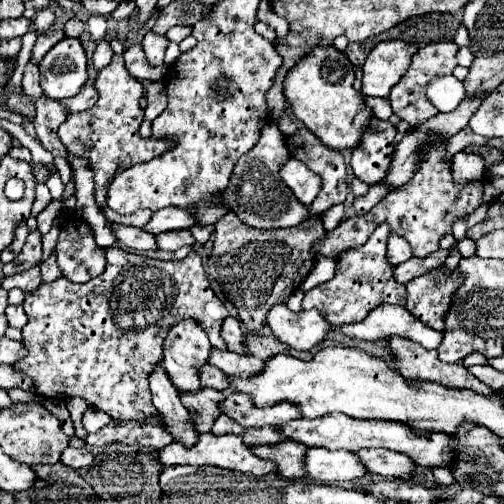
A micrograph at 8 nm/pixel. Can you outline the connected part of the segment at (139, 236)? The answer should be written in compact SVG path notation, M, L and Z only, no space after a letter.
M113 224L113 230L115 230L119 242L127 248L133 248L133 250L157 250L159 248L155 236L149 232L143 232L141 228Z

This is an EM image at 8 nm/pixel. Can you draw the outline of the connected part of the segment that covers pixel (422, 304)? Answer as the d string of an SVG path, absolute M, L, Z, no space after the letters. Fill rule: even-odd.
M441 266L435 272L423 274L407 284L407 310L423 324L443 330L443 312L451 306L451 296L459 288L459 268L447 270Z

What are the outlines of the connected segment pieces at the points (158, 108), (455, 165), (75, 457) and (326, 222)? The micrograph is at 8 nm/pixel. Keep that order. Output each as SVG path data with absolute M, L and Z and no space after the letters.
M151 82L145 88L145 98L147 98L147 108L145 108L145 118L155 120L167 106L167 94L163 82Z
M459 152L453 156L451 162L451 176L455 180L455 184L463 186L475 180L481 180L485 174L485 166L483 166L483 158L479 154L465 154Z
M67 446L65 452L61 454L61 462L73 470L79 470L79 468L85 468L85 466L91 466L91 462L95 460L95 456L85 450L85 448L73 448L73 446Z
M337 204L337 206L333 206L333 208L329 208L327 212L323 212L323 226L325 226L325 230L333 230L333 228L337 228L339 226L339 222L343 220L344 216L344 204Z

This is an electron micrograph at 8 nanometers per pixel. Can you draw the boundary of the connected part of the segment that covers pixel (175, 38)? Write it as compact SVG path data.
M173 26L169 32L167 32L167 38L175 44L179 44L181 40L185 40L187 36L191 34L191 28L189 26Z

